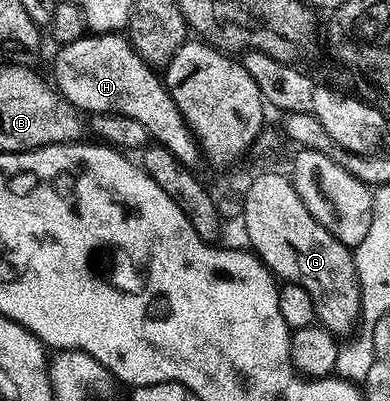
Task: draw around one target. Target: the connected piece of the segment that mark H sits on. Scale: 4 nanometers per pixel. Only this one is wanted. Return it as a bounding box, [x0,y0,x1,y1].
[53,32,201,167]

